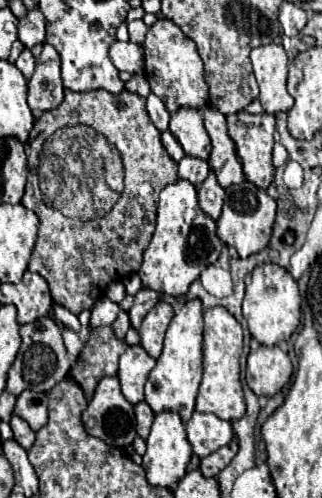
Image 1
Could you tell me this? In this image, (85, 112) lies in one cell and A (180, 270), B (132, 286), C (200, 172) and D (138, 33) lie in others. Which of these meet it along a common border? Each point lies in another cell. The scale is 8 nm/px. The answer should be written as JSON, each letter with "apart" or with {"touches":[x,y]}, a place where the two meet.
{"A":{"touches":[155,222]},"B":{"touches":[129,274]},"C":{"touches":[176,172]},"D":"apart"}

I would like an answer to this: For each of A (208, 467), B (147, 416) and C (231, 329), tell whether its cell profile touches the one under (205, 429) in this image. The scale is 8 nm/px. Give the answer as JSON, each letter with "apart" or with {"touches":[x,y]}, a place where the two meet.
{"A":{"touches":[217,449]},"B":"apart","C":{"touches":[213,414]}}

